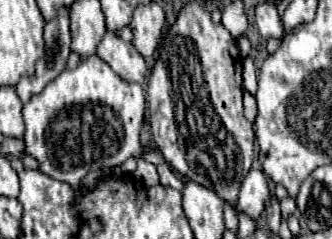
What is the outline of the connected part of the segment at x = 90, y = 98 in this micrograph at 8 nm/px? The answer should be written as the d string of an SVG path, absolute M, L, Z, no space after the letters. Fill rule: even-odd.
M89 56L73 70L63 70L55 80L51 80L39 94L35 94L23 106L25 132L21 136L25 144L25 154L33 156L39 162L39 172L47 174L53 180L67 182L71 186L79 186L81 178L85 178L93 170L101 170L103 166L119 166L131 156L141 156L143 148L139 142L139 134L145 118L145 96L139 84L125 82L119 78L107 62L99 56Z

